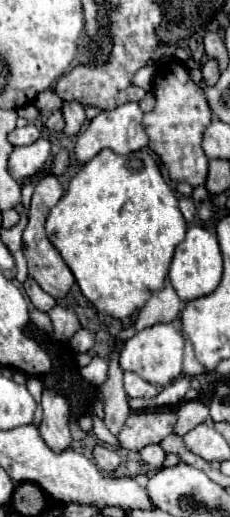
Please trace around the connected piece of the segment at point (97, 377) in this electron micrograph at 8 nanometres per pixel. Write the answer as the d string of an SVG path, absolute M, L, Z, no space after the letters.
M95 355L87 367L81 367L81 375L93 385L101 385L107 379L107 361L105 361L105 357Z

